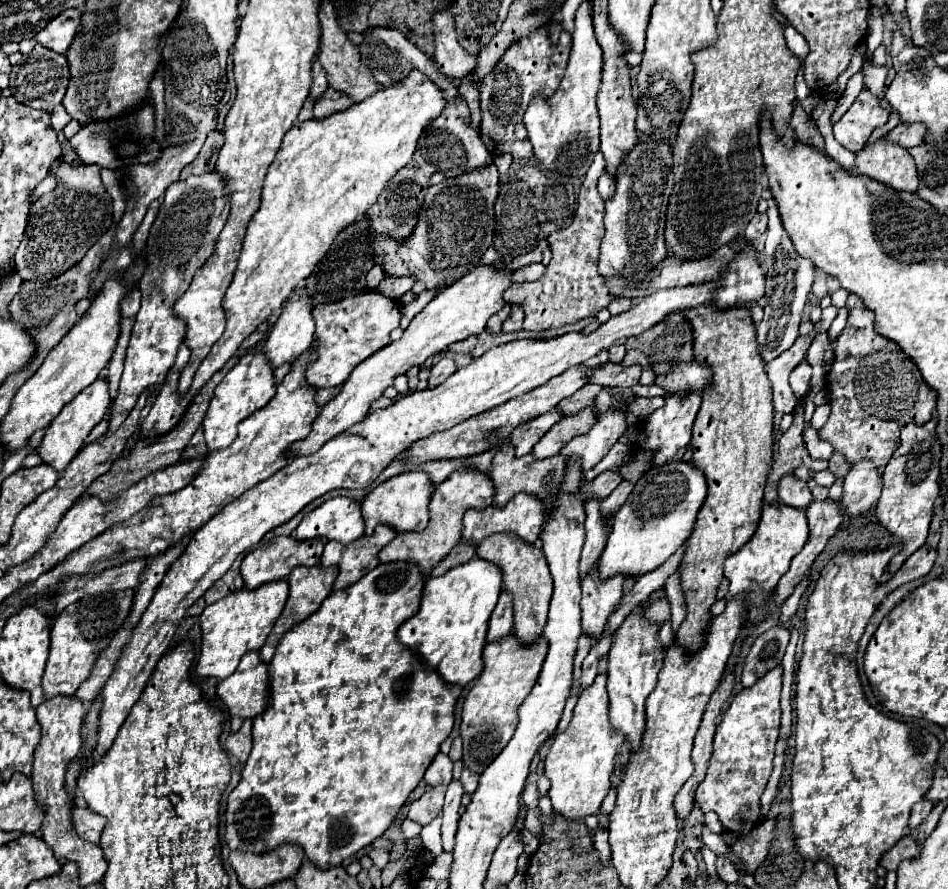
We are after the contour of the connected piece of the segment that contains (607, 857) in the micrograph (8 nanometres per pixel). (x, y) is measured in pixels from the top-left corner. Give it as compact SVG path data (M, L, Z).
M598 827L595 832L594 846L599 853L603 865L611 862L611 849L608 842L609 833L607 829Z

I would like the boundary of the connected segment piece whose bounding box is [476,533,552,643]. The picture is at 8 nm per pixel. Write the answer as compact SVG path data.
M498 533L480 541L476 553L480 559L502 567L504 589L510 589L510 593L514 593L514 633L522 643L532 643L536 637L542 635L546 627L548 603L552 599L552 577L542 547L520 541L518 535L512 533Z

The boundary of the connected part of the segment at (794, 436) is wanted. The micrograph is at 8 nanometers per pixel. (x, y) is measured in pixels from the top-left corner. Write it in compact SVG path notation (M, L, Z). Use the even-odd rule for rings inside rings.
M800 399L796 403L794 409L794 421L790 425L790 429L786 433L782 433L780 441L778 441L778 457L772 463L770 475L768 475L768 483L766 483L766 491L764 491L764 501L766 503L776 503L778 501L778 481L782 475L792 473L798 465L806 465L808 469L826 469L828 461L824 459L812 459L808 449L804 447L802 441L802 431L804 431L804 407L806 407L806 399Z

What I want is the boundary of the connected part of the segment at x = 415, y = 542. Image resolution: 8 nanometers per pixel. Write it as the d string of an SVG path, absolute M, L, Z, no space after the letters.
M466 467L466 469L458 469L454 473L448 475L448 479L444 483L440 483L432 495L430 501L430 523L424 531L416 531L416 533L398 533L396 539L390 541L390 545L386 545L380 553L380 561L388 563L388 561L412 561L418 563L418 567L422 569L422 573L428 577L432 567L444 559L450 549L454 545L460 543L462 539L462 517L468 509L484 509L488 505L494 503L494 483L490 479L490 475L484 475L478 469Z

